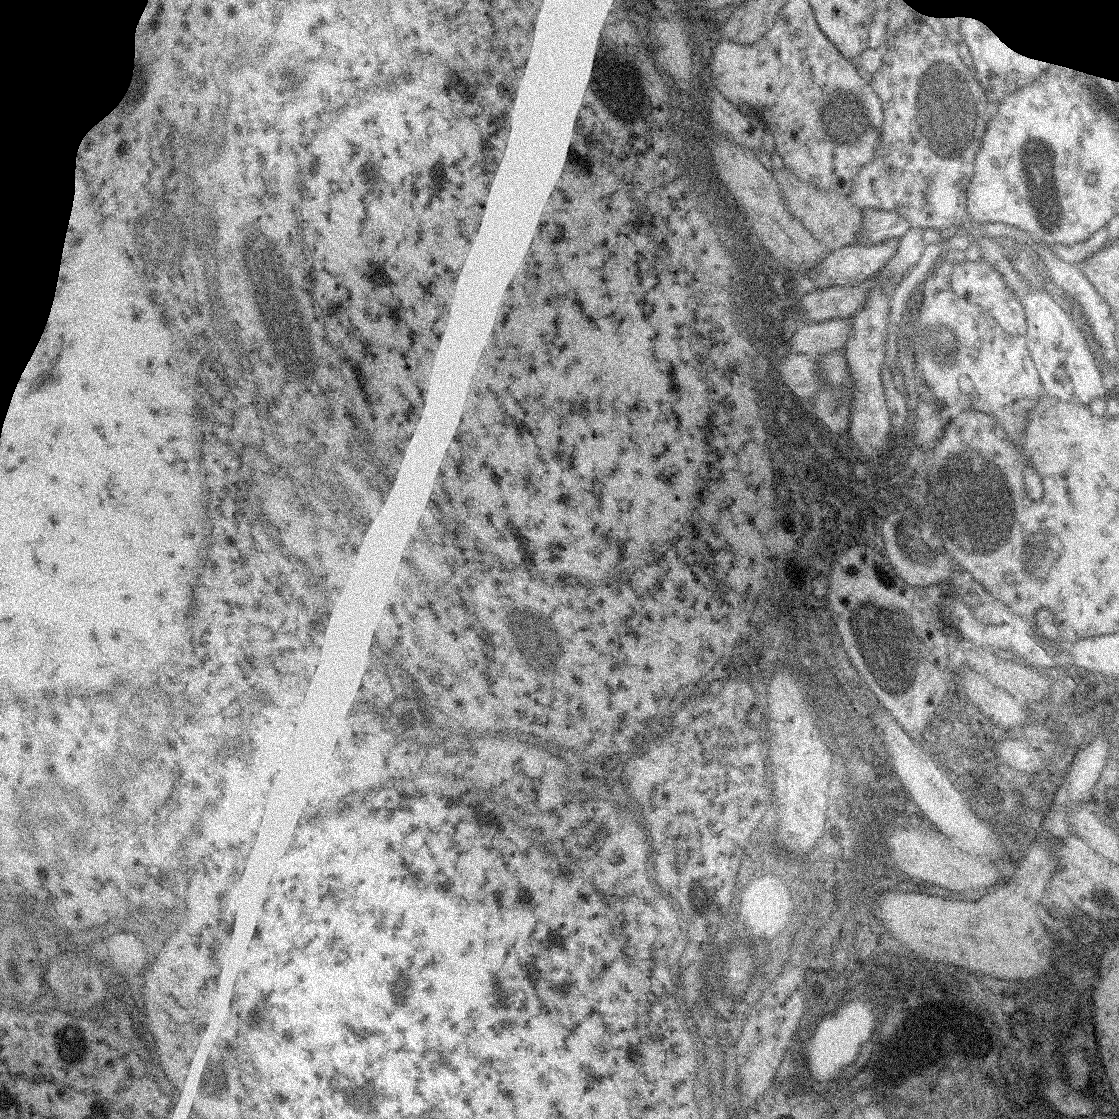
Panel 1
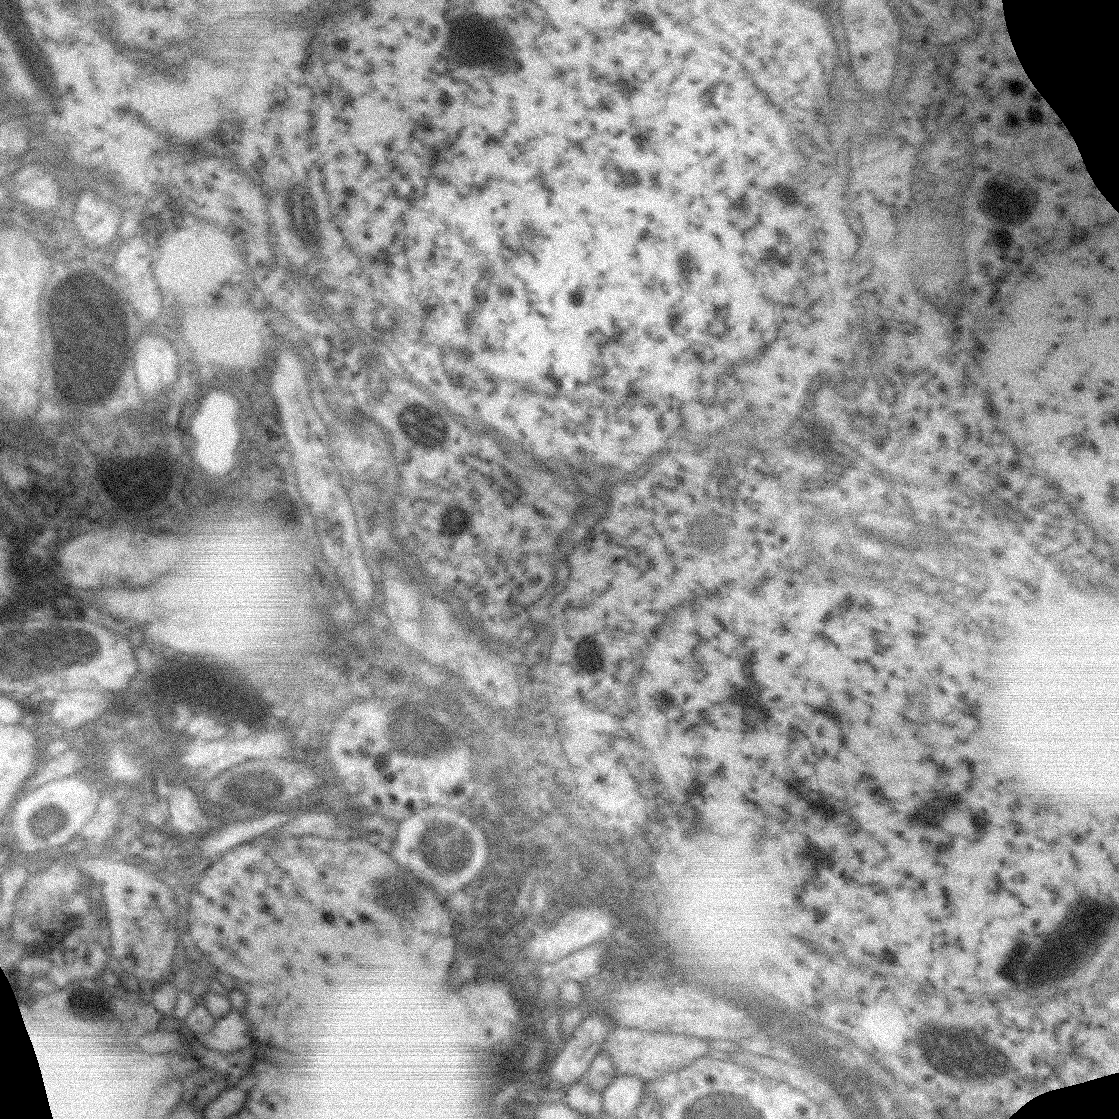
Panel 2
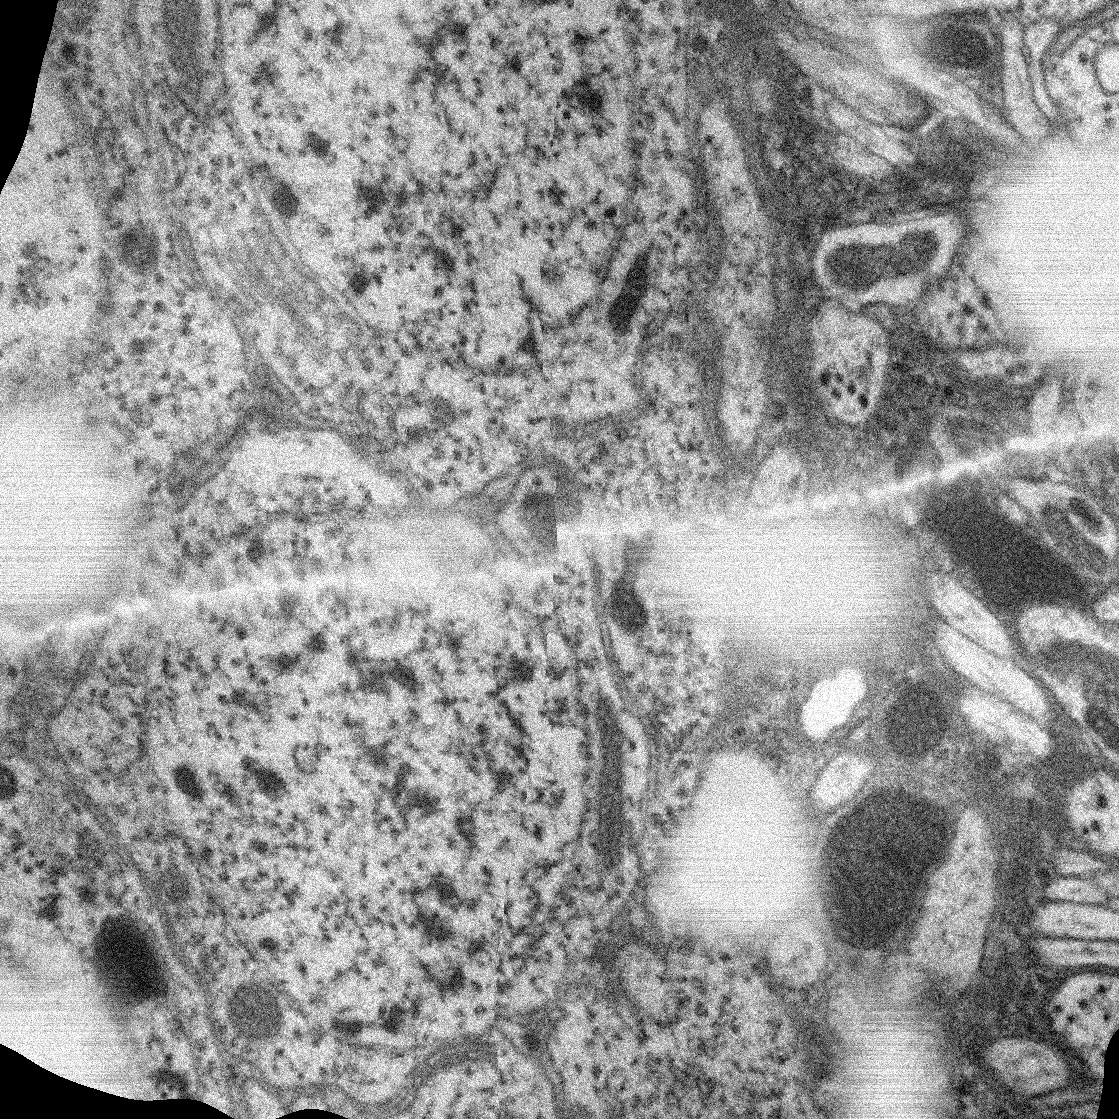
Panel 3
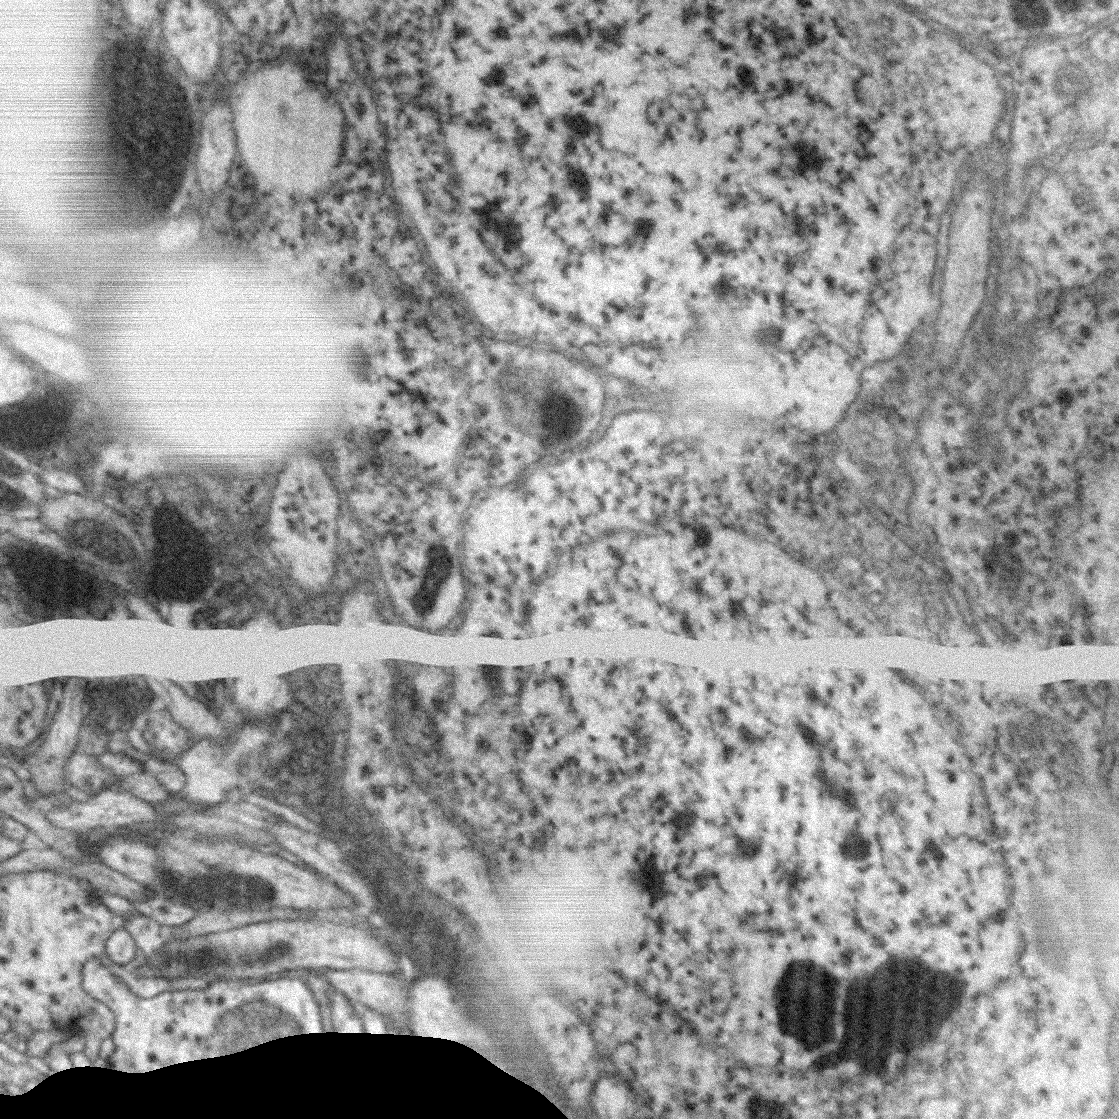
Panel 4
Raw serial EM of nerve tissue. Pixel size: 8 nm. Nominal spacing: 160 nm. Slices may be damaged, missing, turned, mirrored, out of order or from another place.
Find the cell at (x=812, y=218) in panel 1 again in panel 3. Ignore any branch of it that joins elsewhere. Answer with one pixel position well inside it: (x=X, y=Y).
(x=820, y=1)

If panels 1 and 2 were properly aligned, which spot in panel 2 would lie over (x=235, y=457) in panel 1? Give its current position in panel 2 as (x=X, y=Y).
(x=1024, y=522)

